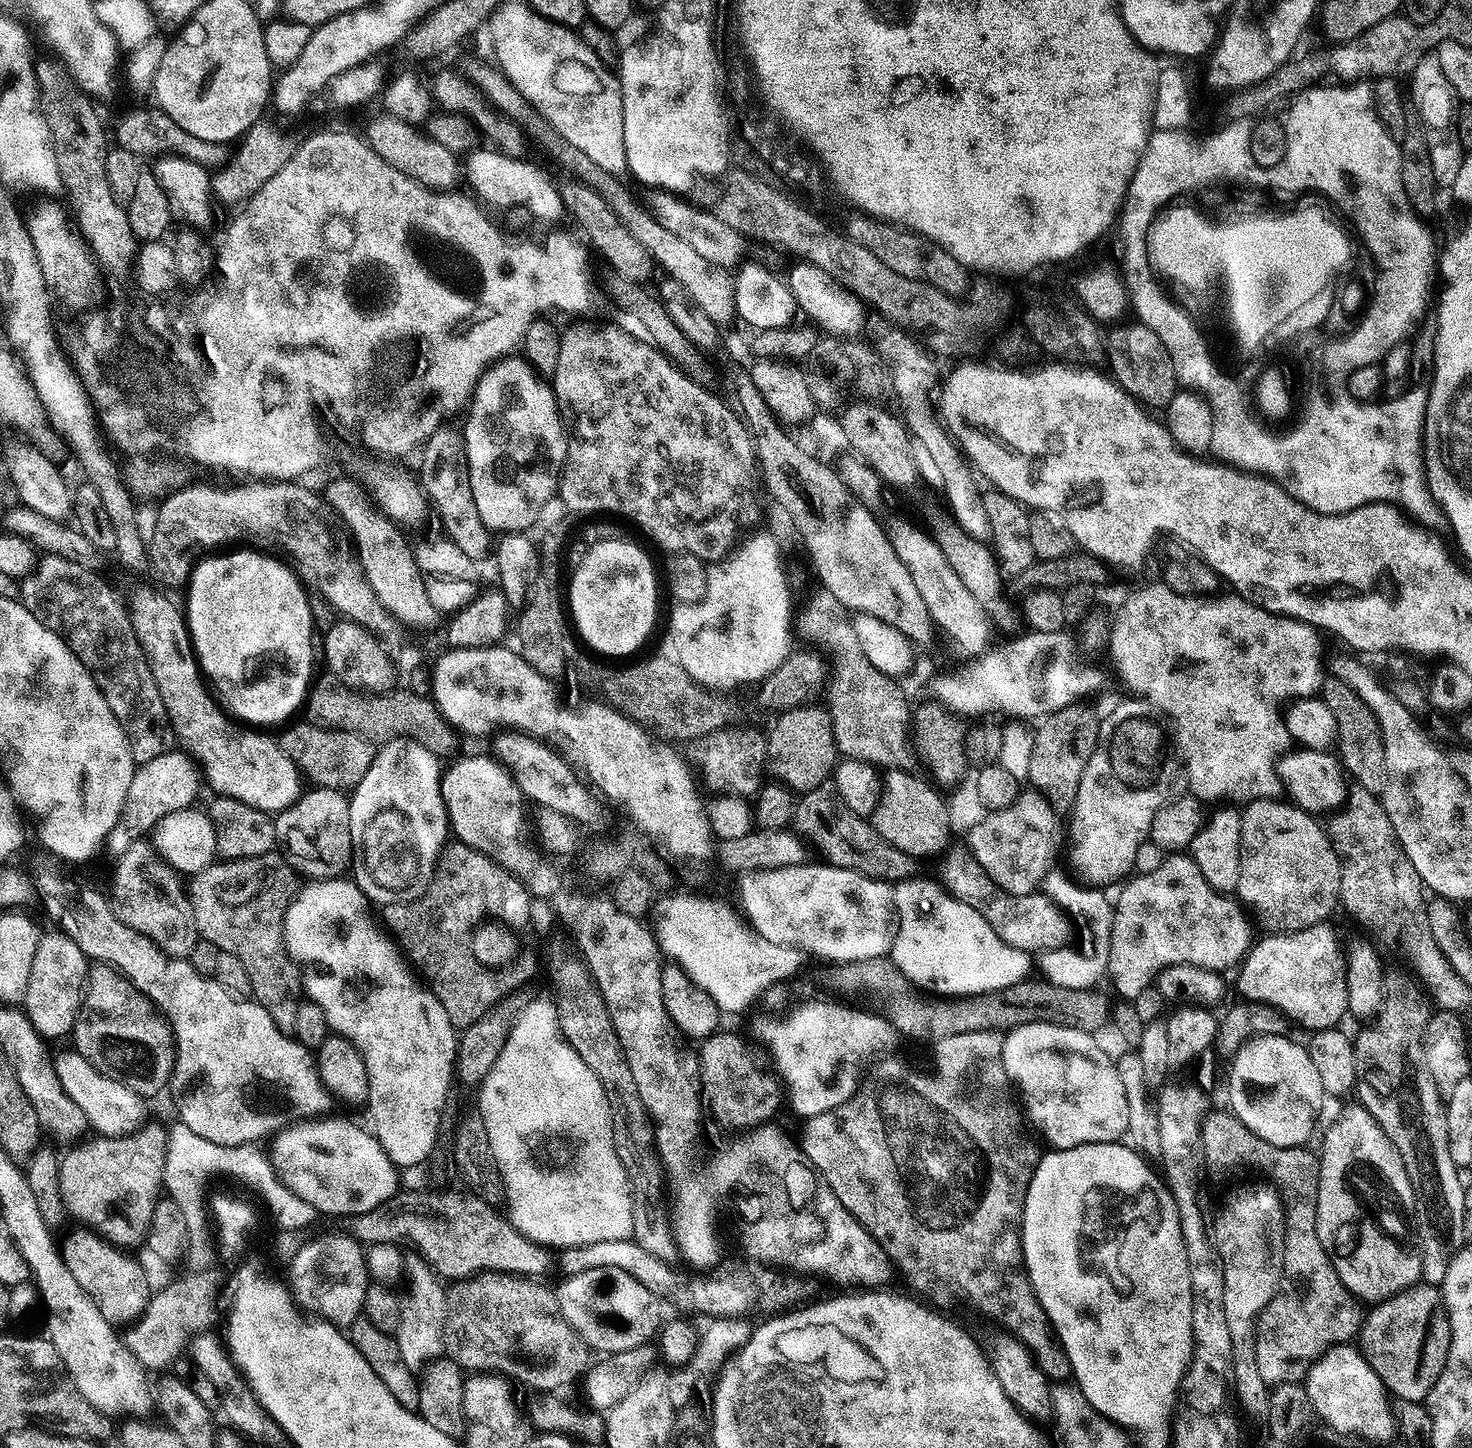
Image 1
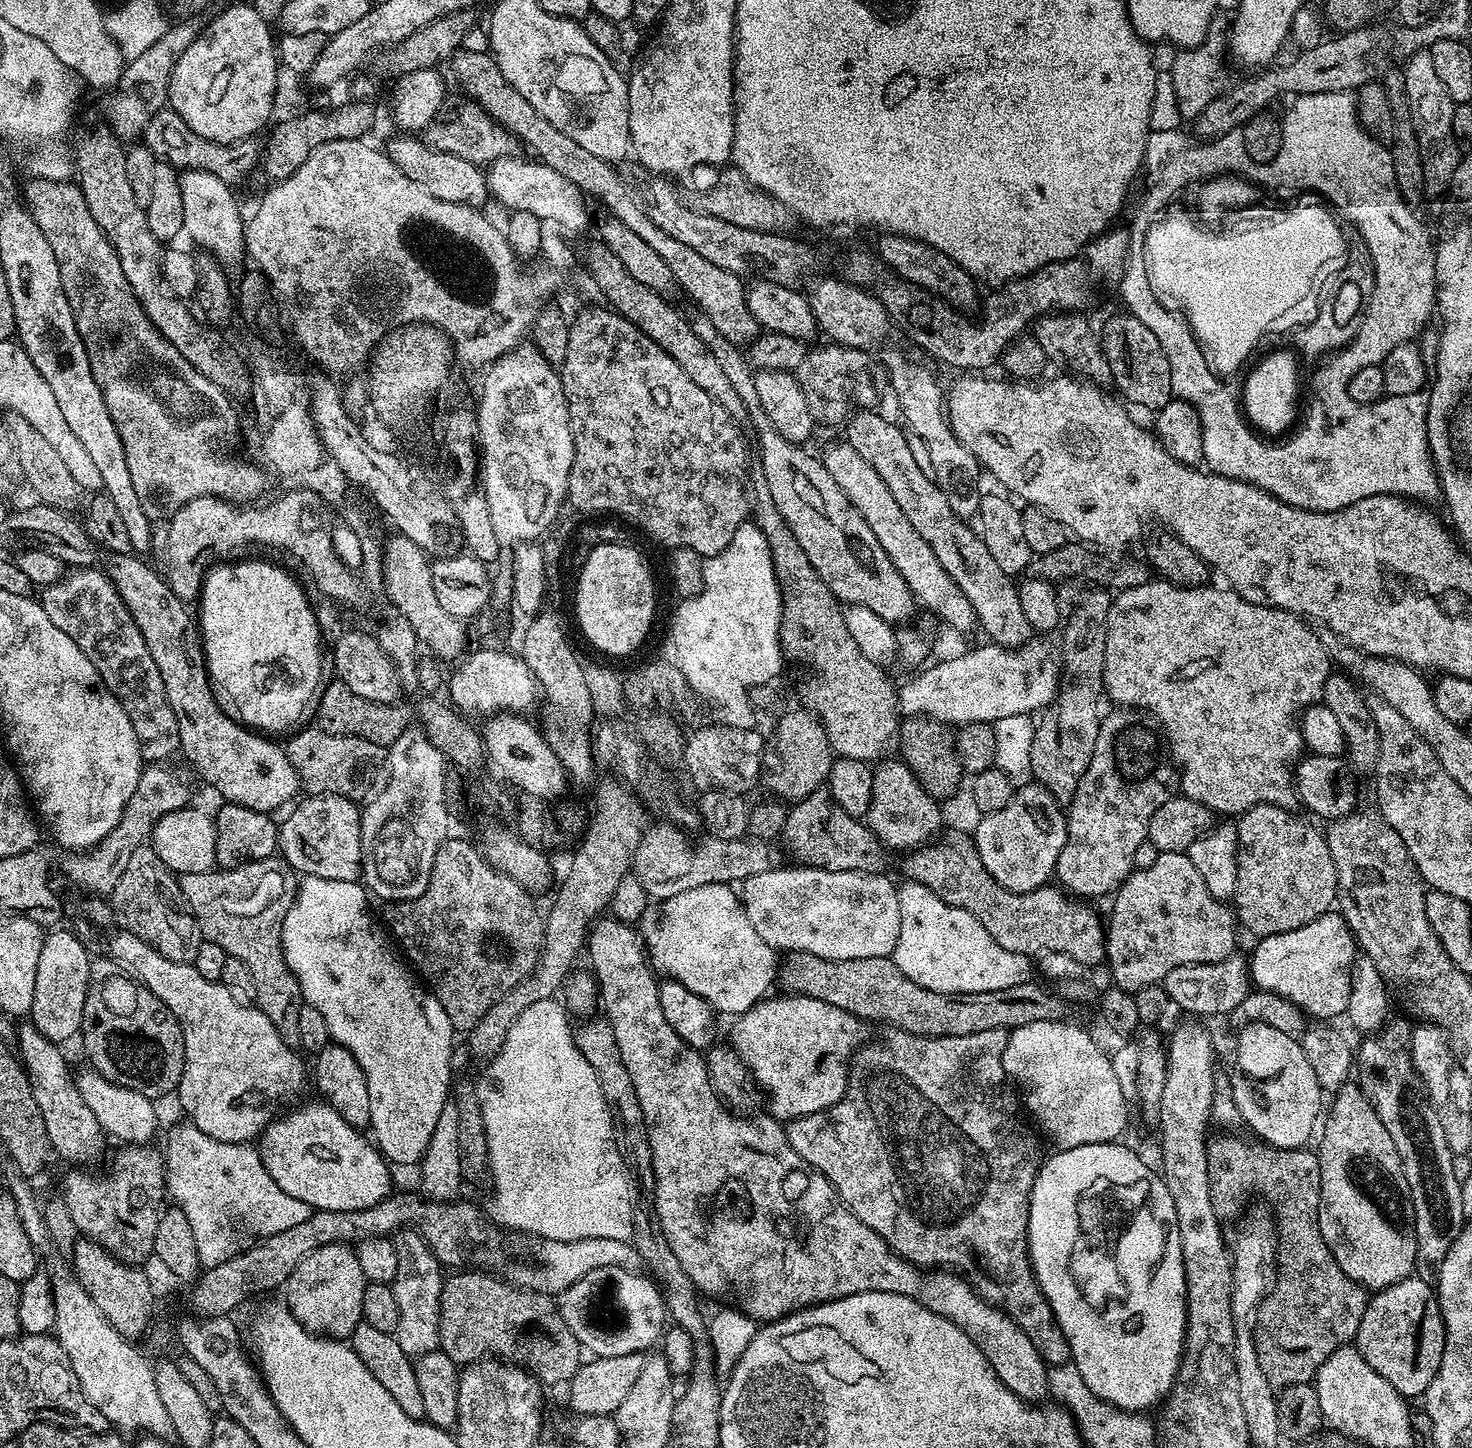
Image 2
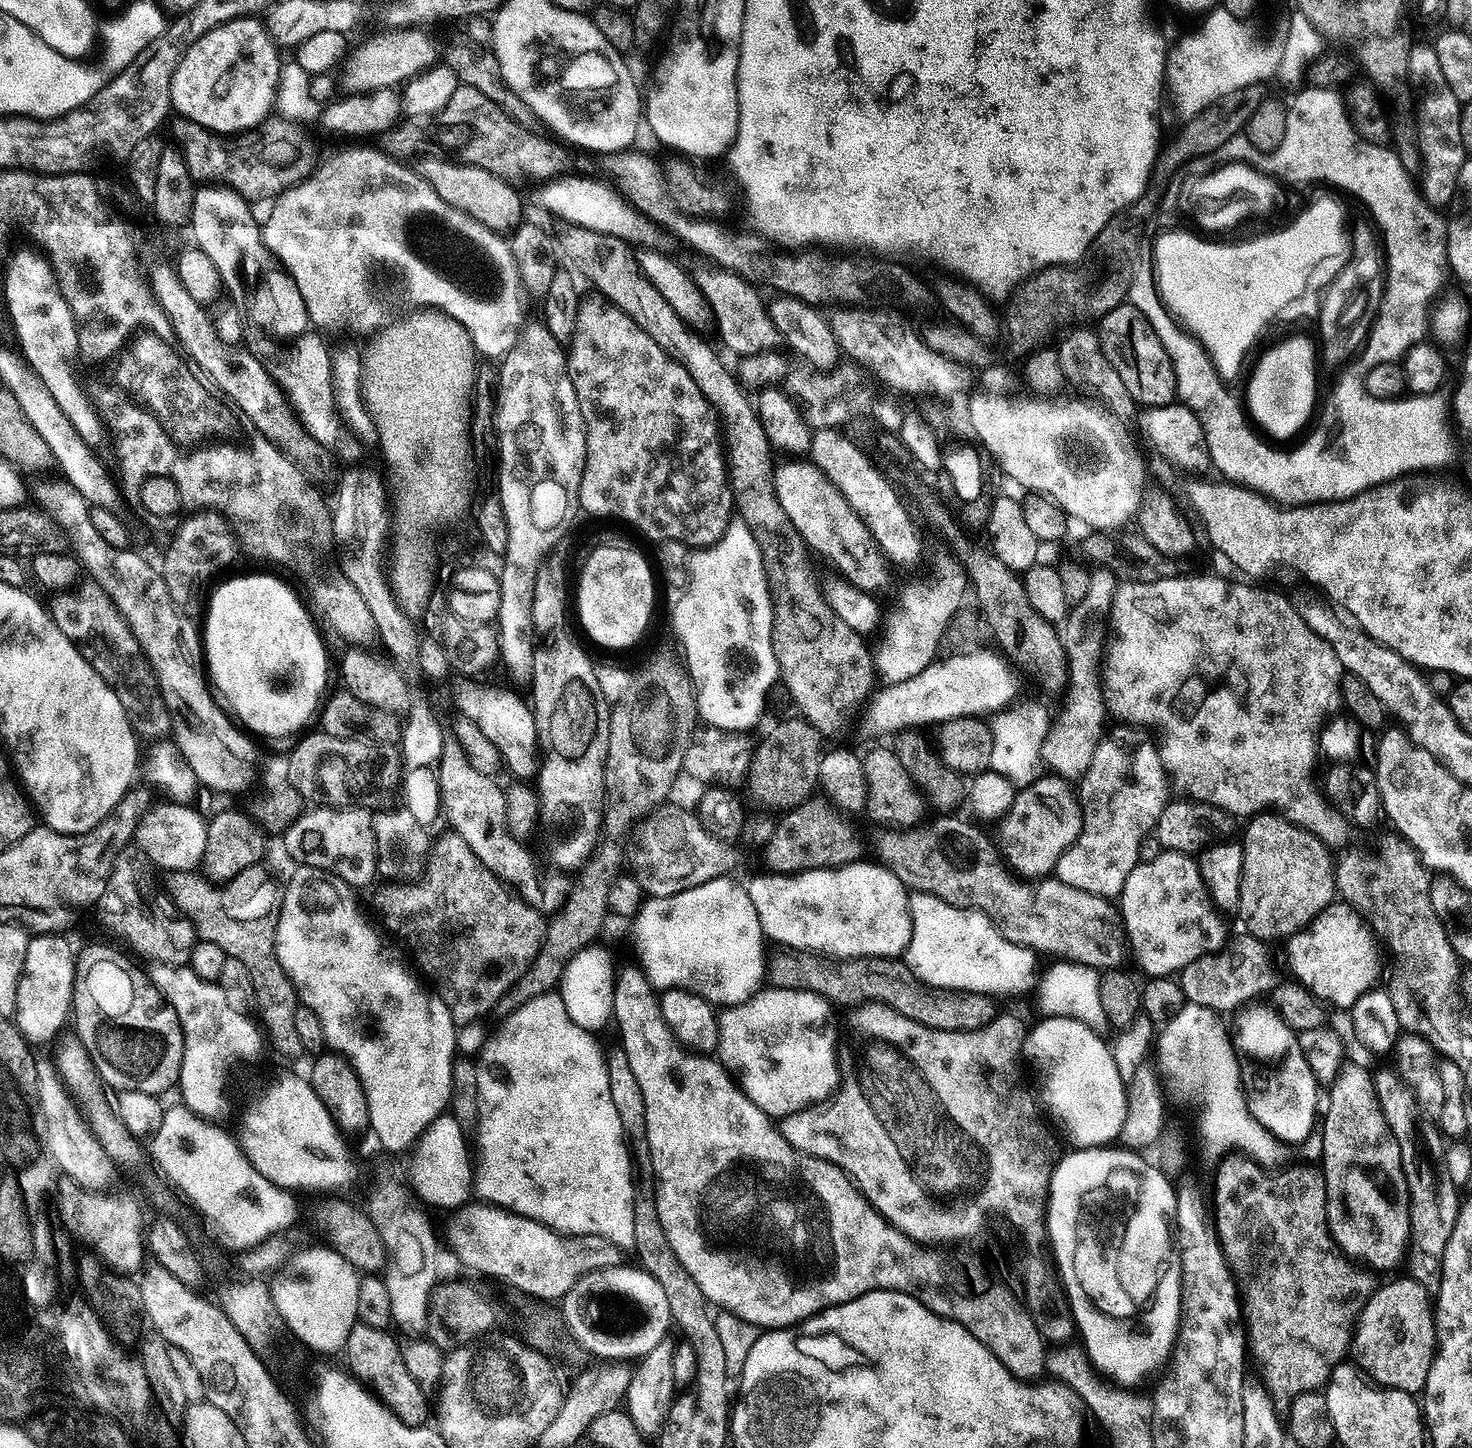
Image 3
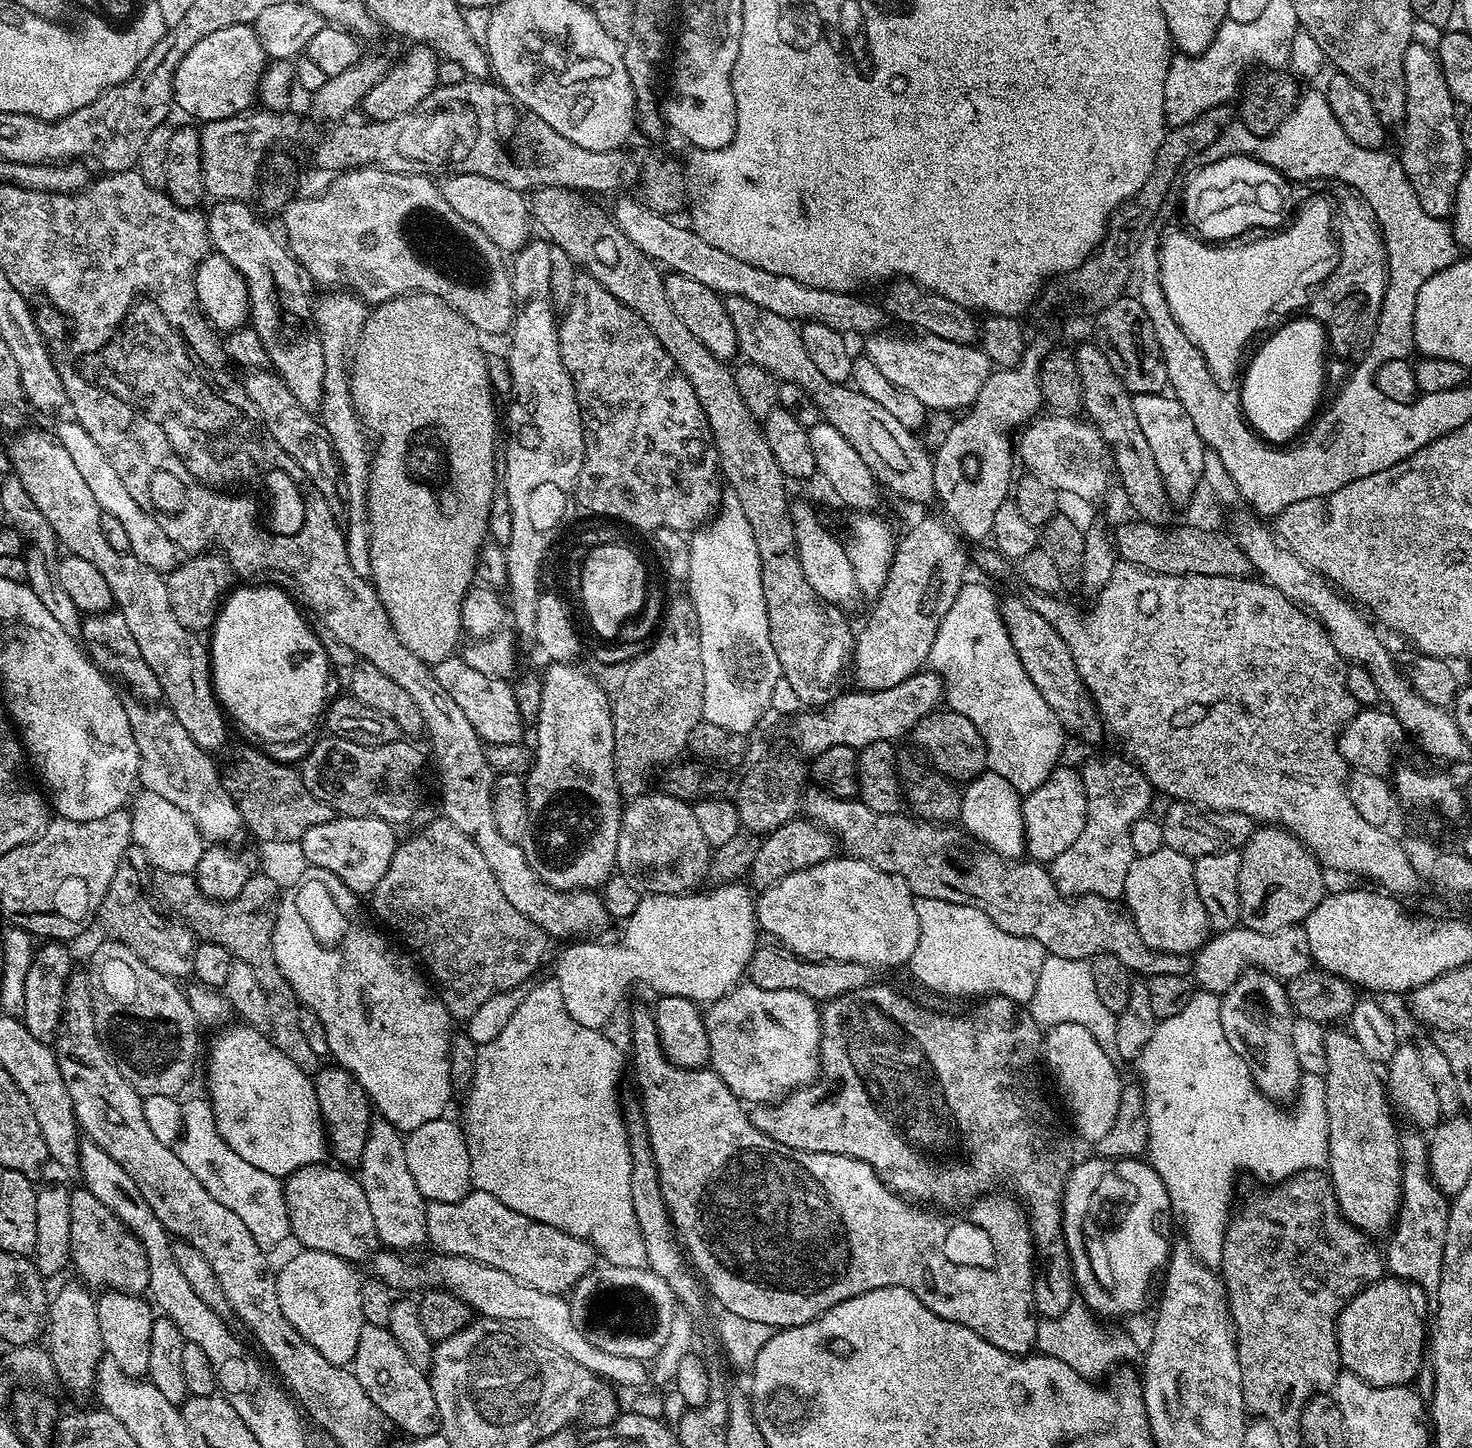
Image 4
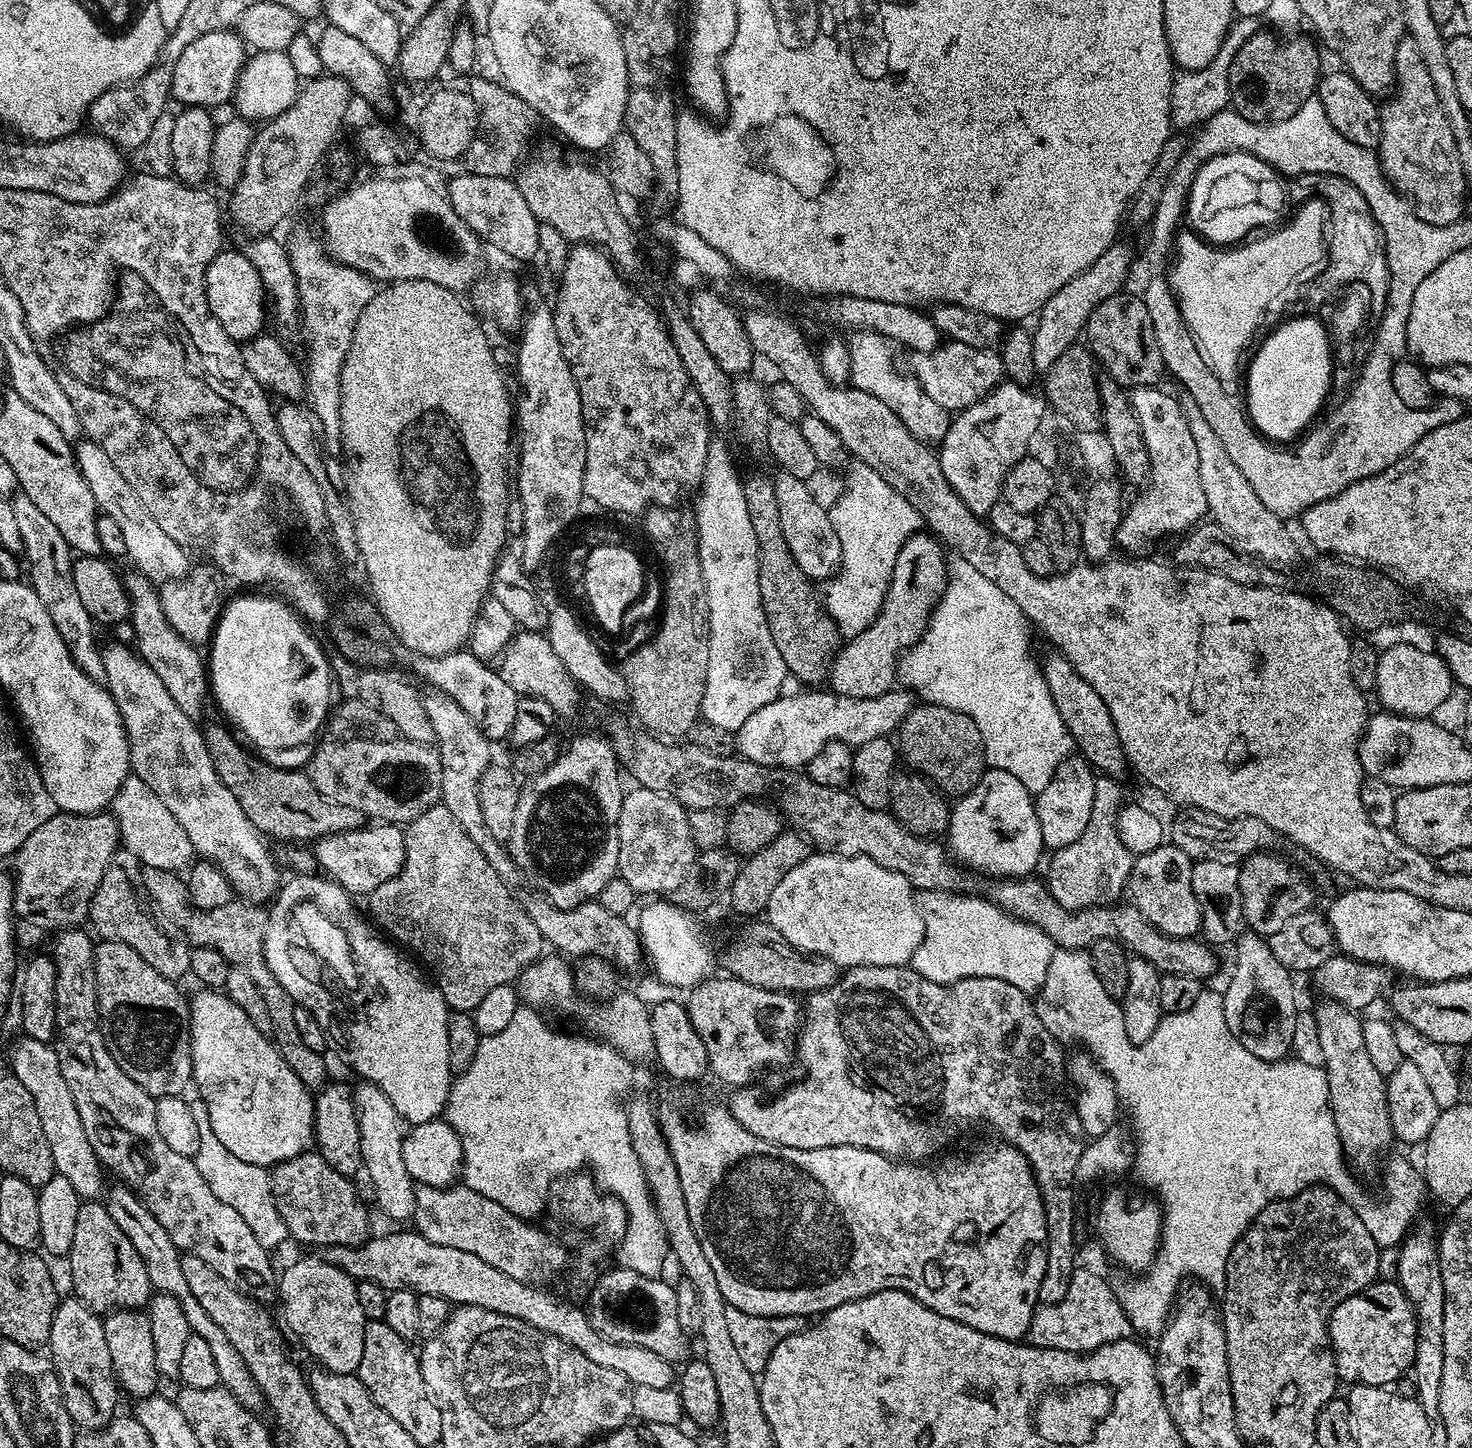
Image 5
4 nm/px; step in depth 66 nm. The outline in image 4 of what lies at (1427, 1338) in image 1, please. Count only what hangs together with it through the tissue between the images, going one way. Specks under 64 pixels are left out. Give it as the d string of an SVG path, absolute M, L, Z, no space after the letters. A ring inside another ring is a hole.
M1385 1275L1364 1291L1358 1293L1340 1312L1336 1320L1336 1341L1340 1351L1341 1365L1353 1372L1358 1378L1374 1386L1408 1386L1419 1377L1422 1365L1426 1360L1426 1320L1420 1317L1416 1304L1412 1301L1413 1289L1405 1281L1395 1276Z

